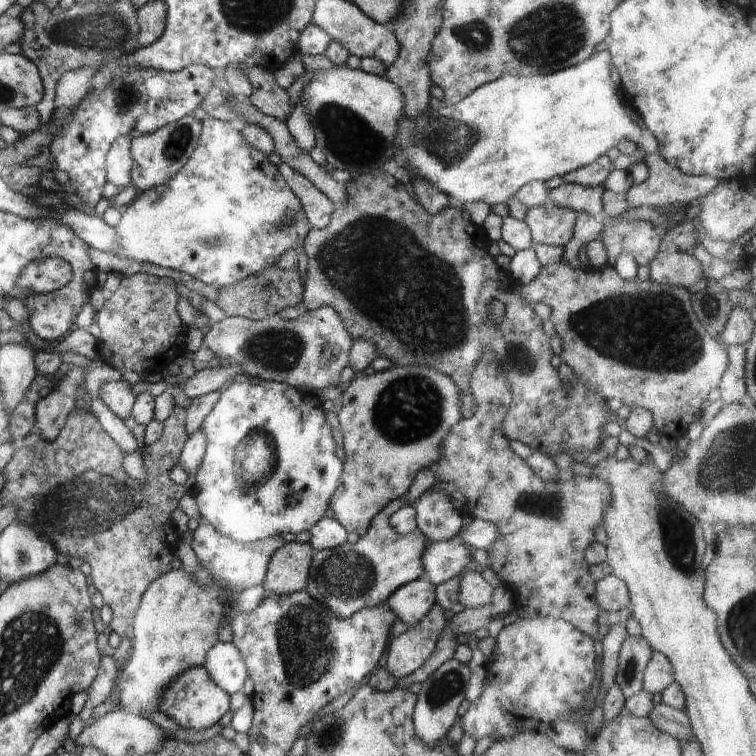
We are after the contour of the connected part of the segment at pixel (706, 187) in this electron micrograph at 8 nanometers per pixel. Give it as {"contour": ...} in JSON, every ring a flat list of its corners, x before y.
{"contour":[[650,153,644,157,649,170,649,177,642,184,634,183,624,194,629,208,640,208,640,206,661,206,687,205,692,200,702,199,709,192,714,190,718,180,706,175,687,175,678,167,666,162,660,153]]}

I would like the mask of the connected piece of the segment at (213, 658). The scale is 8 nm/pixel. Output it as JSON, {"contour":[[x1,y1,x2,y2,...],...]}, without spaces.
{"contour":[[216,642,206,652,203,667,216,686,229,696,243,689,249,676,246,662,233,642]]}

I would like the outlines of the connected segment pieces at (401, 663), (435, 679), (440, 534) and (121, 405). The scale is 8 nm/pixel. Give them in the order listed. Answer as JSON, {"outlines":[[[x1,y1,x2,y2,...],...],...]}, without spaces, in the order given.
{"outlines":[[[435,603,421,622,390,639,385,668,396,679,413,674,433,654,438,638,446,629,444,611]],[[456,658,444,662,436,672,428,676,417,693,417,704,413,711,413,724,417,738,428,747,436,747,446,738,450,727,458,717,458,709,465,700,471,677,471,670]],[[427,491,414,504,417,532,429,542,448,541,458,536,462,520,446,492]],[[103,382,99,387,99,392,101,400,120,420,124,421,131,417,136,394,130,390,128,382]]]}

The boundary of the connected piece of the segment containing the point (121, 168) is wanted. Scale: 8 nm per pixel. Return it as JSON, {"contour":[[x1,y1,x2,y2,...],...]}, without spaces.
{"contour":[[120,136,108,150,105,163,106,180,120,189,132,186,132,156,130,136]]}

